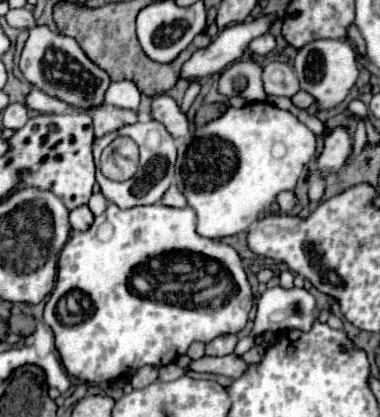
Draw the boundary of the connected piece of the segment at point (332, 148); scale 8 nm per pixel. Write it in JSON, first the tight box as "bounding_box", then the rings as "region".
{"bounding_box":[308,129,350,175],"region":[[[334,129],[326,135],[324,141],[324,151],[322,155],[316,159],[316,167],[308,171],[308,175],[318,175],[322,171],[338,171],[340,167],[344,167],[344,161],[350,155],[350,137],[344,129]]]}

